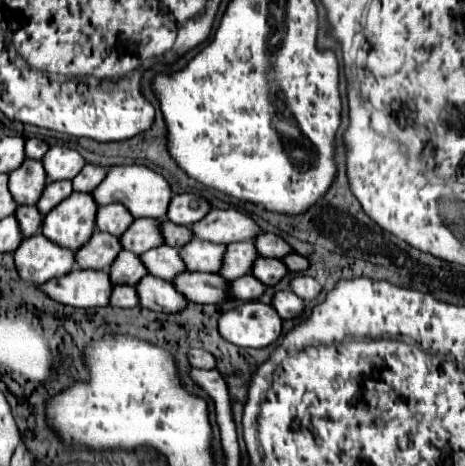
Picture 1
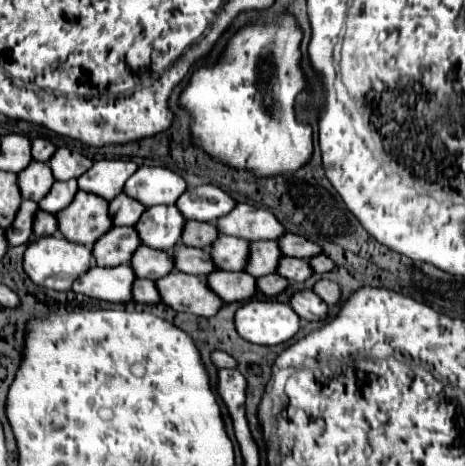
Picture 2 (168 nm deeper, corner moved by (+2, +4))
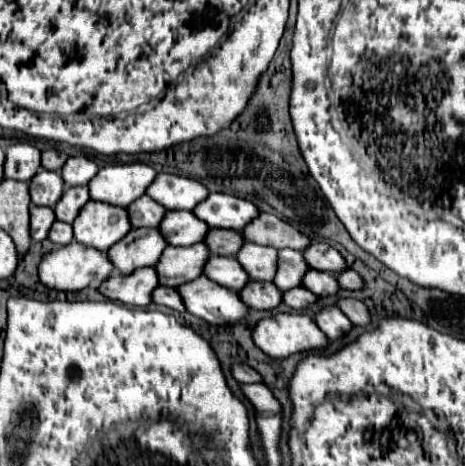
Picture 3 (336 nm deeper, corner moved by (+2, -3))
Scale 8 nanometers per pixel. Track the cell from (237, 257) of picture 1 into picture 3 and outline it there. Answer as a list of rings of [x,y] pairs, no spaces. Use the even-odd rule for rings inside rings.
[[[278,250],[278,272],[274,276],[274,284],[280,292],[286,292],[290,288],[302,286],[302,278],[308,270],[308,264],[302,260],[302,252],[298,250]]]

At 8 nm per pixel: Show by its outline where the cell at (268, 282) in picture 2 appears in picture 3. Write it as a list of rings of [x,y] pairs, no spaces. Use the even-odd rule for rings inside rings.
[[[298,286],[298,288],[292,288],[290,292],[284,292],[282,300],[290,308],[306,308],[308,304],[312,304],[316,300],[316,296],[312,292],[308,292],[306,288]]]

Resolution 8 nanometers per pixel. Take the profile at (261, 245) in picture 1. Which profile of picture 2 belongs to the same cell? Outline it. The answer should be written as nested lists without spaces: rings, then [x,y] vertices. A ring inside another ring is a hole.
[[[288,233],[282,239],[278,239],[278,243],[280,243],[280,249],[284,251],[284,255],[290,255],[290,257],[310,259],[310,257],[316,257],[316,255],[322,253],[320,245],[316,245],[310,239],[304,239],[300,235],[292,235],[292,233]]]

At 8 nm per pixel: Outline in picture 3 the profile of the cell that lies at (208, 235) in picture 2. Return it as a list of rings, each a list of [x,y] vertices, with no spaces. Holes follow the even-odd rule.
[[[210,228],[204,236],[204,244],[210,248],[210,254],[214,256],[234,256],[244,244],[244,240],[236,230]]]

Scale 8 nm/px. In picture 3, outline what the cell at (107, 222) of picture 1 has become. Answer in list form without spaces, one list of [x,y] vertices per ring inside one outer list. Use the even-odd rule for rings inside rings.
[[[148,196],[138,198],[126,210],[128,210],[128,216],[130,216],[132,228],[142,228],[142,226],[146,226],[146,228],[158,228],[160,220],[162,220],[162,216],[166,212],[158,202],[154,202]]]

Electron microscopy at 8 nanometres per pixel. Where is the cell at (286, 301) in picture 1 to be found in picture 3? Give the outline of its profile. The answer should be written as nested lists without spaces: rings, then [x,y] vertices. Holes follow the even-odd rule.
[[[324,306],[324,308],[320,308],[314,314],[314,322],[332,340],[340,338],[344,332],[348,332],[352,328],[352,322],[342,312],[338,312],[336,306]]]

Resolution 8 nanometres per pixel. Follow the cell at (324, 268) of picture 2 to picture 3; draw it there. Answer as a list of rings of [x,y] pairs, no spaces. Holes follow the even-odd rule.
[[[344,270],[344,272],[340,272],[340,274],[336,276],[336,280],[338,280],[338,286],[340,286],[340,288],[346,288],[346,290],[358,290],[358,288],[362,288],[362,278],[360,278],[358,272],[354,272],[354,270]]]

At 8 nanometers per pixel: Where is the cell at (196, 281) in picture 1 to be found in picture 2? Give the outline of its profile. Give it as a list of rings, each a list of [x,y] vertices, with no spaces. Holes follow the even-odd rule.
[[[218,271],[206,277],[210,289],[214,289],[226,303],[230,301],[246,301],[258,293],[256,279],[250,273],[232,273],[232,271]]]

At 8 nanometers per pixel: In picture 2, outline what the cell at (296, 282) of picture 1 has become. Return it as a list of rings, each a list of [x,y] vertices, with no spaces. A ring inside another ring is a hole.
[[[322,279],[322,281],[316,283],[314,291],[316,291],[316,293],[318,293],[318,295],[328,303],[328,305],[332,305],[332,307],[340,303],[340,295],[342,295],[342,291],[340,291],[338,283],[334,283],[334,281]]]

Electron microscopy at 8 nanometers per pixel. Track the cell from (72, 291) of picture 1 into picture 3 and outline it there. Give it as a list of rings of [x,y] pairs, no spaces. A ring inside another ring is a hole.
[[[150,266],[150,268],[138,268],[128,276],[112,274],[108,276],[106,282],[100,284],[98,290],[108,300],[116,300],[126,306],[144,308],[152,302],[150,294],[156,286],[158,286],[158,276],[156,270]]]

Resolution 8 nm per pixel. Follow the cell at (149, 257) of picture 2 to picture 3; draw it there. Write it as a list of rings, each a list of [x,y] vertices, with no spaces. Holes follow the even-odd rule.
[[[204,242],[186,246],[186,248],[166,246],[158,264],[154,266],[158,272],[158,282],[162,286],[176,288],[184,282],[198,278],[202,274],[202,266],[208,256],[210,256],[210,252]]]

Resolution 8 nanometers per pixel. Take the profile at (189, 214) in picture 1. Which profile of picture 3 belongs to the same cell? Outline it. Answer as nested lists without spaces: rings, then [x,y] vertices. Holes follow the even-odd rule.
[[[208,194],[202,204],[198,204],[194,210],[194,216],[204,220],[210,228],[230,228],[230,230],[242,230],[256,214],[258,208],[242,200],[238,196],[230,194]]]

